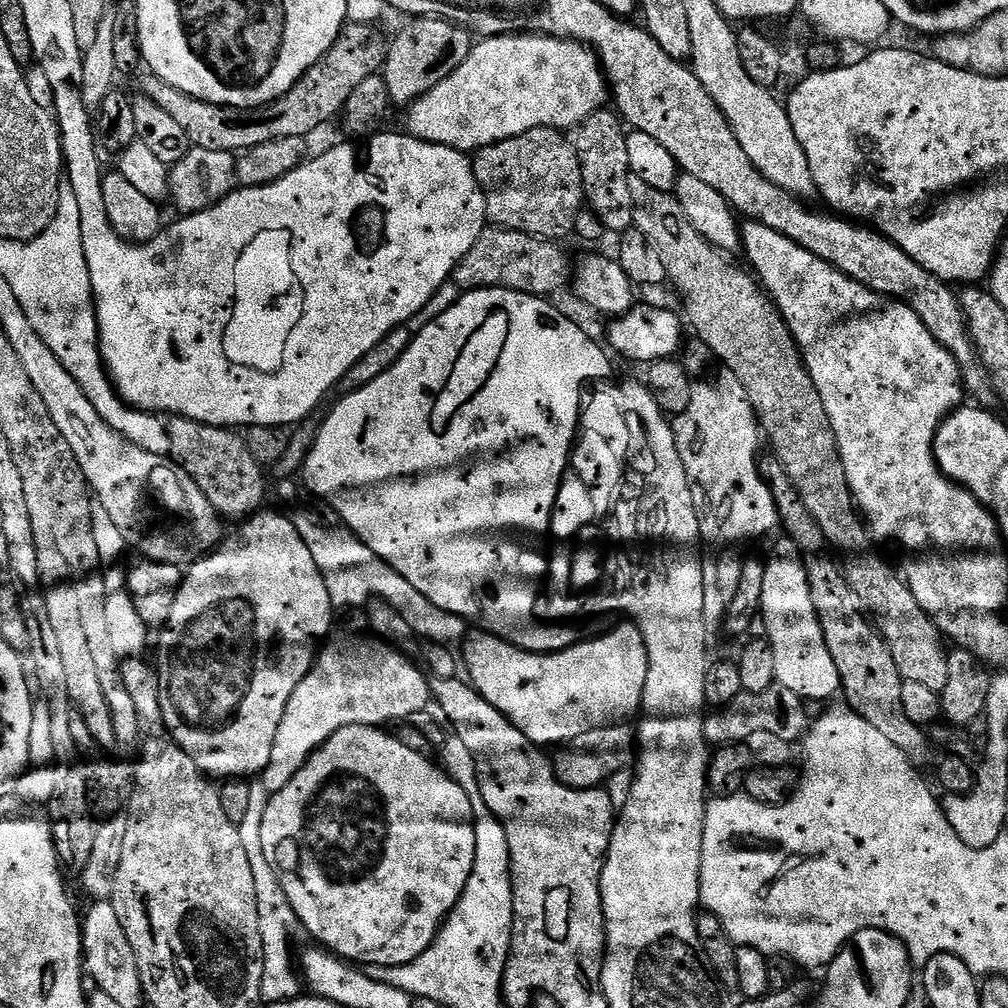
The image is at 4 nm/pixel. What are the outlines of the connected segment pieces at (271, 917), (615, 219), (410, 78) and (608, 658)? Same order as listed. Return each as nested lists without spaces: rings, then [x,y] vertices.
[[[263,783],[252,784],[250,790],[250,811],[246,819],[239,824],[242,842],[246,846],[246,858],[250,858],[250,870],[254,870],[254,894],[258,894],[258,922],[262,926],[262,946],[264,947],[264,977],[260,995],[263,1003],[275,1006],[283,1000],[295,1000],[302,992],[302,980],[292,969],[292,948],[288,939],[292,931],[297,931],[298,921],[270,862],[266,862],[266,854],[262,851],[262,818],[266,814],[266,806],[270,794],[264,789]]]
[[[601,110],[590,114],[581,124],[576,125],[571,133],[572,148],[580,154],[582,182],[587,207],[591,208],[598,218],[602,218],[609,233],[623,234],[633,227],[634,202],[630,194],[628,167],[630,158],[626,155],[625,125],[621,117],[612,110]]]
[[[417,16],[407,22],[409,24],[396,37],[391,37],[382,69],[386,90],[390,90],[392,104],[396,106],[411,104],[438,82],[442,82],[454,70],[458,70],[458,66],[462,66],[462,62],[466,62],[466,58],[471,54],[474,43],[473,33],[467,27],[454,24],[450,20],[442,20],[439,16]]]
[[[624,622],[628,624],[620,624],[613,632],[608,632],[605,636],[597,635],[595,638],[585,639],[583,642],[573,644],[571,648],[563,648],[561,652],[527,652],[524,648],[517,648],[515,644],[508,640],[503,640],[501,636],[496,636],[493,632],[485,632],[483,630],[472,630],[465,635],[464,647],[462,649],[462,664],[468,667],[466,673],[467,679],[470,681],[476,693],[486,702],[490,702],[490,706],[494,706],[500,713],[512,724],[518,726],[518,730],[522,730],[522,734],[526,734],[526,738],[530,738],[530,742],[537,746],[545,746],[544,744],[556,744],[555,746],[567,745],[568,741],[578,738],[582,734],[586,734],[595,728],[602,728],[606,724],[614,724],[617,722],[627,721],[628,715],[632,711],[641,707],[644,699],[644,687],[646,686],[646,674],[648,673],[648,651],[646,650],[646,642],[642,638],[642,634],[637,630],[635,623]]]

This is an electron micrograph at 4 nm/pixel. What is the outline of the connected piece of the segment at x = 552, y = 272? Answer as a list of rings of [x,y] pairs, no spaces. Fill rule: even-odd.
[[[499,226],[485,227],[484,232],[470,246],[470,254],[458,262],[454,273],[454,284],[460,290],[474,288],[509,288],[515,292],[525,292],[531,296],[551,297],[551,292],[559,290],[570,280],[570,260],[554,240],[542,240],[525,232]]]

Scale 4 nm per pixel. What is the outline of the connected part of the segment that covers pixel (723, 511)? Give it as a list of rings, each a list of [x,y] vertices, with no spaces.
[[[725,368],[720,372],[714,380],[700,380],[693,385],[690,405],[682,415],[675,417],[672,424],[679,450],[680,468],[686,476],[684,482],[694,501],[700,540],[710,546],[718,546],[717,548],[733,545],[730,543],[738,542],[746,536],[762,536],[773,529],[776,530],[779,525],[773,492],[761,477],[759,470],[758,450],[760,440],[762,444],[762,432],[753,404],[736,374]]]

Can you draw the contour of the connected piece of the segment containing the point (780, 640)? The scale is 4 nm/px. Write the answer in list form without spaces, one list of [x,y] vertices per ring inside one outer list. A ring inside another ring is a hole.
[[[787,538],[781,539],[781,544],[772,552],[772,557],[767,557],[764,565],[764,607],[762,609],[762,624],[764,620],[764,628],[768,645],[774,650],[774,670],[776,671],[776,683],[782,685],[786,690],[794,690],[794,694],[798,694],[800,699],[805,702],[811,700],[828,700],[832,695],[841,691],[840,675],[838,674],[838,666],[834,666],[834,658],[830,658],[830,650],[826,650],[826,638],[822,634],[822,626],[818,622],[818,614],[814,610],[814,598],[810,598],[810,582],[808,575],[804,569],[804,559],[800,556],[799,550],[796,548],[796,543]]]

